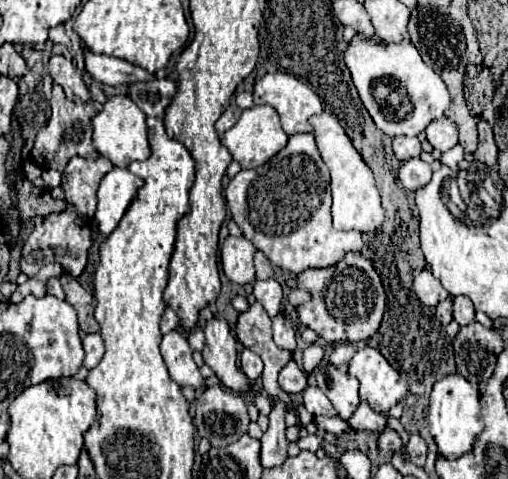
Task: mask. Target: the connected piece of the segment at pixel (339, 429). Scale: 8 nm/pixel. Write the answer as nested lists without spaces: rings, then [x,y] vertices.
[[[314,415],[312,421],[314,421],[320,429],[324,429],[324,431],[328,431],[328,433],[334,433],[334,435],[340,435],[340,433],[356,433],[356,429],[352,429],[352,427],[348,425],[348,421],[340,419],[338,415],[334,415],[334,417]]]

